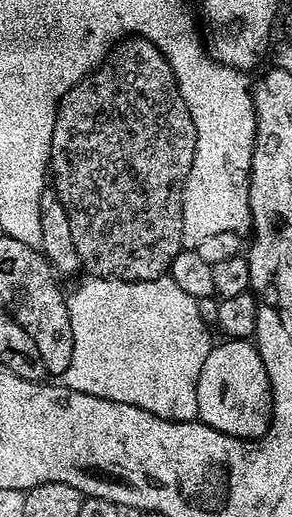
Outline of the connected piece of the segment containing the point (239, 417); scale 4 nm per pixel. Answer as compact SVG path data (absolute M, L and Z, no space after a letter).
M226 339L222 344L211 346L208 361L200 369L196 385L198 419L206 426L237 439L260 439L270 430L270 420L274 418L274 394L270 388L270 378L264 369L257 346L244 339Z

